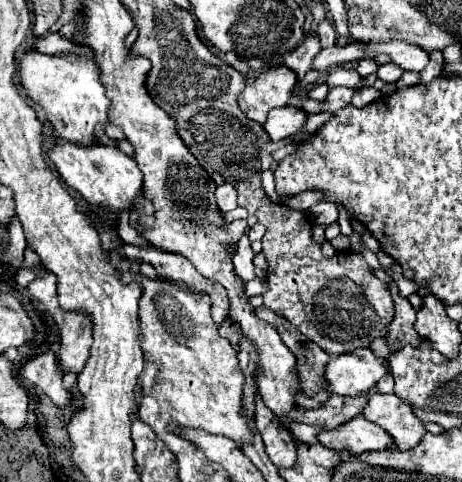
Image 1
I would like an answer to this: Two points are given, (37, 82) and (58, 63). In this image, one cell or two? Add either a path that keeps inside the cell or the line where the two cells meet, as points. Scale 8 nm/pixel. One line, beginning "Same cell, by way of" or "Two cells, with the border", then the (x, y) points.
Same cell, by way of (40, 72)

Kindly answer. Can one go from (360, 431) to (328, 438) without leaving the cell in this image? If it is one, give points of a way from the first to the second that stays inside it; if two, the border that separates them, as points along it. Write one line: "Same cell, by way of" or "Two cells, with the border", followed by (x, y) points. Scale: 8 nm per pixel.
Same cell, by way of (344, 433)

